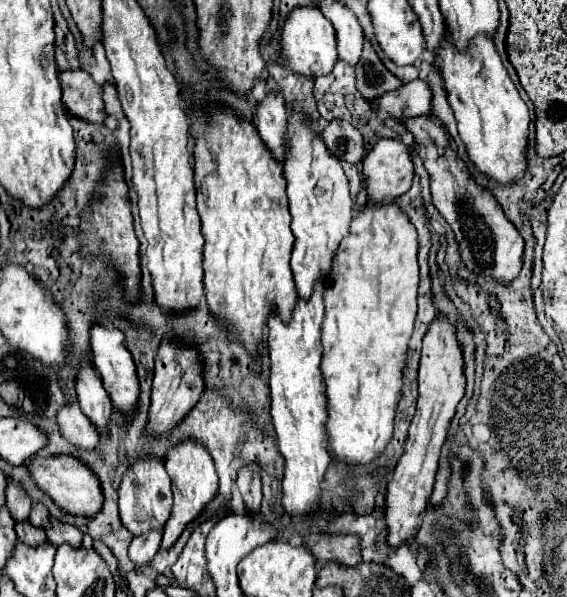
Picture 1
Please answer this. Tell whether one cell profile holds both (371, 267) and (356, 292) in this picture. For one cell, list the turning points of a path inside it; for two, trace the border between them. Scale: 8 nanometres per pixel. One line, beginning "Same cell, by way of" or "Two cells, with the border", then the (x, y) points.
Same cell, by way of (361, 280)

